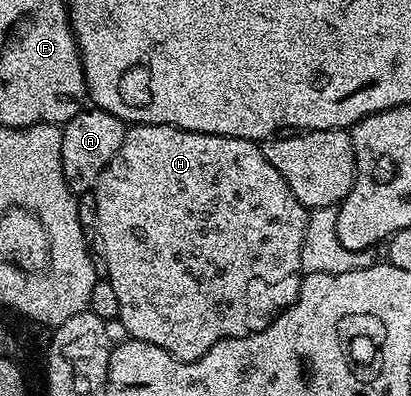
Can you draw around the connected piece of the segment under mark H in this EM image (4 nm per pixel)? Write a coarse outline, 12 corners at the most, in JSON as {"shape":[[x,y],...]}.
{"shape":[[128,127],[93,191],[130,339],[199,360],[300,271],[254,140]]}

